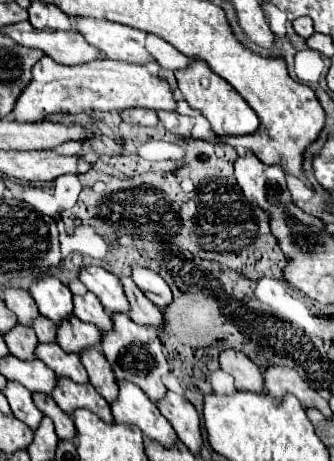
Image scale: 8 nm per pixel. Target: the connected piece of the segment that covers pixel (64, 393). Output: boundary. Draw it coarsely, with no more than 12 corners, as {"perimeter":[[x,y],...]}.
{"perimeter":[[57,377],[51,397],[67,415],[77,407],[113,421],[109,403],[89,383]]}

